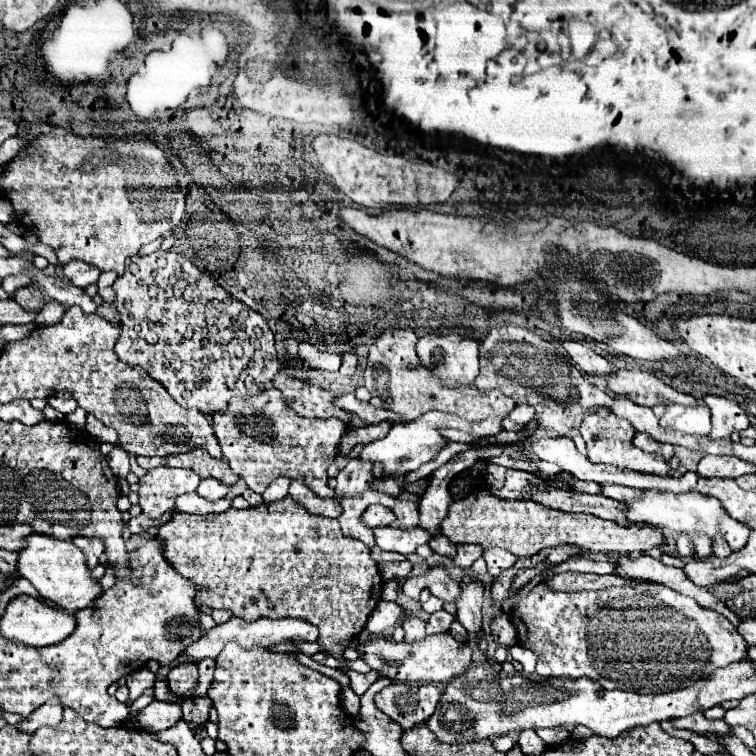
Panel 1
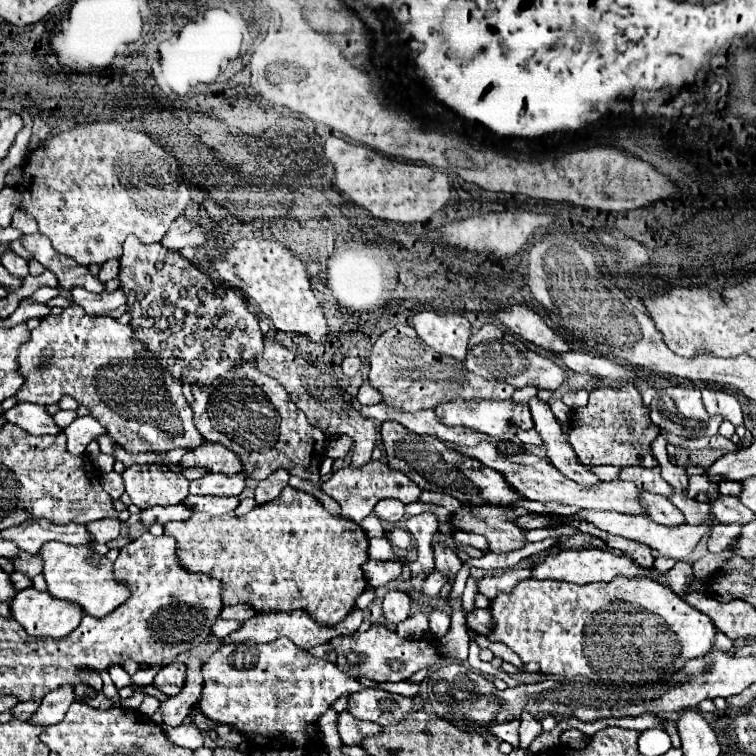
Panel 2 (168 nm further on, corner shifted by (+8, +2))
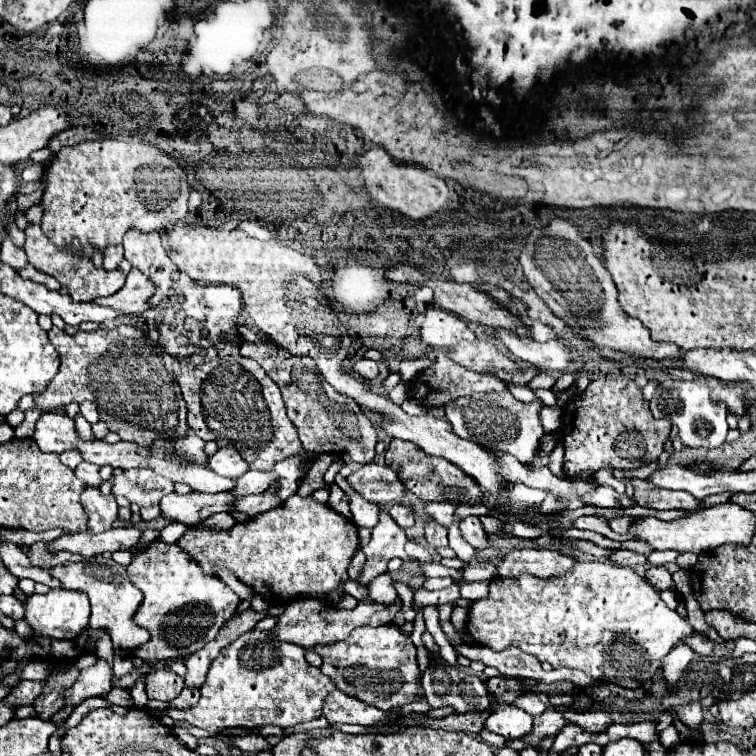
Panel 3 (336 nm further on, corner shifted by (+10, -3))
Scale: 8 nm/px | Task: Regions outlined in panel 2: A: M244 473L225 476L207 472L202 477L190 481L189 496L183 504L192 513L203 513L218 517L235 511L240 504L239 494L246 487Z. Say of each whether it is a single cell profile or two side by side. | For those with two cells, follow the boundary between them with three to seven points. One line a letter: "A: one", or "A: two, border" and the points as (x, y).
A: two, border (190, 494), (214, 495), (237, 496)

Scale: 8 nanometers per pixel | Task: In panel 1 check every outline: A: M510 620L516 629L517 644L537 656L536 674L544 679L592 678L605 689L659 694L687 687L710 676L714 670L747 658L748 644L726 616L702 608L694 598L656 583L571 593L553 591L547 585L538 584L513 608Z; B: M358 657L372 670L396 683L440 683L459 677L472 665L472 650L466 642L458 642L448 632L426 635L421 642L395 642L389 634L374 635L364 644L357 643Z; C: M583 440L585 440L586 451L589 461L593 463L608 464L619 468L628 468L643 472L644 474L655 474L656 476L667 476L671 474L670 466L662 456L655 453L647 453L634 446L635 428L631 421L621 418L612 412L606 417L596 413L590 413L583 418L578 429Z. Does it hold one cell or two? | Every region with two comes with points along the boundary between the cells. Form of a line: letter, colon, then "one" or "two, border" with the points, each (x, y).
A: one
B: one
C: one

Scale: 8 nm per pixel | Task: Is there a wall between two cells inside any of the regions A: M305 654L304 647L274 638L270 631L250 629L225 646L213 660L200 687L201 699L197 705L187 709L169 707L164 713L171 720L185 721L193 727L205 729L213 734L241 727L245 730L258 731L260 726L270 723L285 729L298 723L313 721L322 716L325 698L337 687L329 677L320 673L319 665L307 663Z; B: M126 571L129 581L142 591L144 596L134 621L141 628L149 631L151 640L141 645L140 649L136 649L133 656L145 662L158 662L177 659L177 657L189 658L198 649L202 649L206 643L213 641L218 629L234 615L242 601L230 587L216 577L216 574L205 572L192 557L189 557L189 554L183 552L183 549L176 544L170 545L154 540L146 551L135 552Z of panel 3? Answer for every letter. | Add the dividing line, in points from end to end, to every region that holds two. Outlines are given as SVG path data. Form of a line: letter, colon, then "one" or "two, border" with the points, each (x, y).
A: one
B: one

